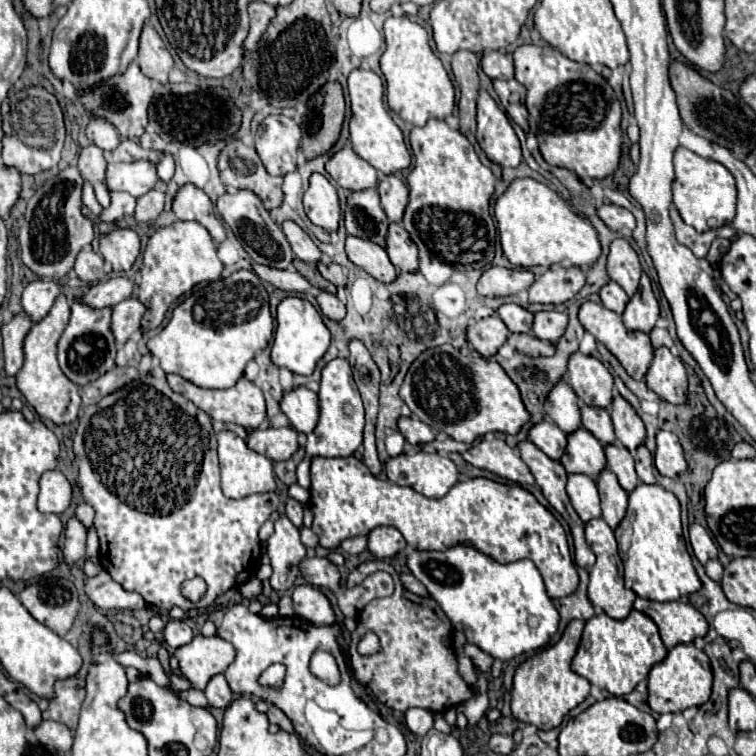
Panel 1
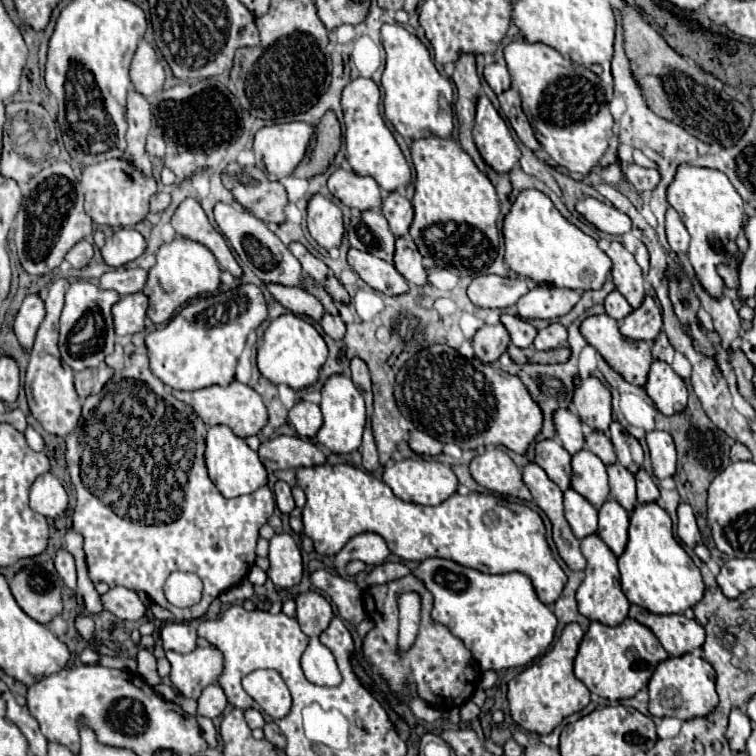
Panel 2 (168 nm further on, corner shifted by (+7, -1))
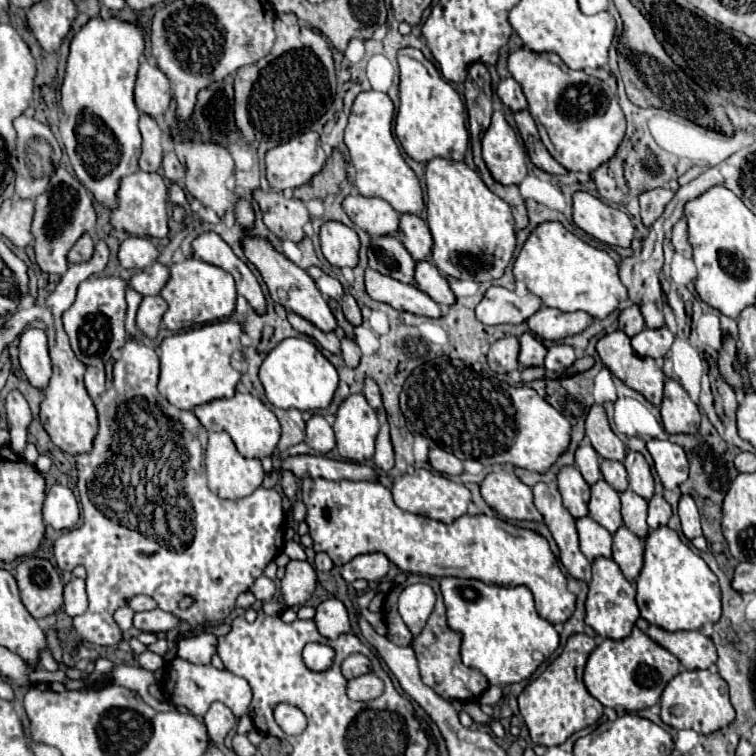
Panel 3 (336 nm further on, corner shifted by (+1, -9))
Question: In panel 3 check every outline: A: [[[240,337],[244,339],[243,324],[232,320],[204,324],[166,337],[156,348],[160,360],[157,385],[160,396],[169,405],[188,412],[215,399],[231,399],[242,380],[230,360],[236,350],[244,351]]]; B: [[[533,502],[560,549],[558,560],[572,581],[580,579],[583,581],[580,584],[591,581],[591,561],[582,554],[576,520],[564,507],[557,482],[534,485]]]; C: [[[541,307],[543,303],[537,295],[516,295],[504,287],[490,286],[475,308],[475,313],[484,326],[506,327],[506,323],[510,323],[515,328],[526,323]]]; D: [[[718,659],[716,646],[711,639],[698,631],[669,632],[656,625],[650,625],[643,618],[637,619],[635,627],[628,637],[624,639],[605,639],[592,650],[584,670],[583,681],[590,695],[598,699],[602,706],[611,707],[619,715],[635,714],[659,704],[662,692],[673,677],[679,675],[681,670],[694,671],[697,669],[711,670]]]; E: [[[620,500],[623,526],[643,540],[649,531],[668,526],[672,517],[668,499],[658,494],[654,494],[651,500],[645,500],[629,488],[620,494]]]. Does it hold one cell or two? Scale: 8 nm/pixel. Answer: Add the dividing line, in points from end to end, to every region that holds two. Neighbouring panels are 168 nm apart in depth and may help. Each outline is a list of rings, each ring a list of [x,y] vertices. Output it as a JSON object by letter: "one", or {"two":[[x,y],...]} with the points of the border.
{"A":"one","B":"one","C":"one","D":{"two":[[635,627],[639,627],[656,643],[669,650],[677,658],[682,668]]},"E":{"two":[[648,500],[646,523],[651,529]]}}

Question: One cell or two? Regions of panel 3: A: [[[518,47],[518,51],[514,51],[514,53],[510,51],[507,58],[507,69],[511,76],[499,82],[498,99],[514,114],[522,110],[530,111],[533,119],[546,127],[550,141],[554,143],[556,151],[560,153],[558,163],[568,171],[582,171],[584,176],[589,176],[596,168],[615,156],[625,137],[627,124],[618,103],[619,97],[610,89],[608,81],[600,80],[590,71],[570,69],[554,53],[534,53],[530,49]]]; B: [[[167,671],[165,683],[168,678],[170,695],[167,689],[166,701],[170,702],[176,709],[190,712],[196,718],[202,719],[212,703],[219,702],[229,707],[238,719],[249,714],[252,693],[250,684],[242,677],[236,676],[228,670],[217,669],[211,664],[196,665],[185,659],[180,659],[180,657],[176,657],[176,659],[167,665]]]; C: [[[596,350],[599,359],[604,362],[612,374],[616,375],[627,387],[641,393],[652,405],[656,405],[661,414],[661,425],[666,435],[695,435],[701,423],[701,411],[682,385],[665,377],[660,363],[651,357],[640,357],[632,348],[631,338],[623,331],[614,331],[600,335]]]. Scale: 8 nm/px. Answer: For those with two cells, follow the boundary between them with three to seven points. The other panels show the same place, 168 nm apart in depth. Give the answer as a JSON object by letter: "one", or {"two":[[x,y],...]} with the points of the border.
{"A":{"two":[[511,75],[525,97],[527,109]]},"B":"one","C":{"two":[[666,377],[664,379],[660,407]]}}

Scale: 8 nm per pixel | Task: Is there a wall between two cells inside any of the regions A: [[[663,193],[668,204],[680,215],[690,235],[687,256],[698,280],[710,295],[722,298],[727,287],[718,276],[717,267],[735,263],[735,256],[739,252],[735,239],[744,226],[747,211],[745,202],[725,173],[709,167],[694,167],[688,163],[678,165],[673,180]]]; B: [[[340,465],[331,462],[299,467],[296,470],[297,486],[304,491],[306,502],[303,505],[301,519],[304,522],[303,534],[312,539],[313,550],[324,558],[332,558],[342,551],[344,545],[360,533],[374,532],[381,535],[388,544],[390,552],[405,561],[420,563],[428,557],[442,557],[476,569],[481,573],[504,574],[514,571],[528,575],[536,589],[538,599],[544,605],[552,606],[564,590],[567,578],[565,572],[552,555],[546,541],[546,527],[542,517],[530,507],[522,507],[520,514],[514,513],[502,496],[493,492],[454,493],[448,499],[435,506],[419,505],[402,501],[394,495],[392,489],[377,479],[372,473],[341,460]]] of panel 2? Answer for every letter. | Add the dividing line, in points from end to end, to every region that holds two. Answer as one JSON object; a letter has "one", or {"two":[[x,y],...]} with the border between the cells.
{"A":"one","B":"one"}

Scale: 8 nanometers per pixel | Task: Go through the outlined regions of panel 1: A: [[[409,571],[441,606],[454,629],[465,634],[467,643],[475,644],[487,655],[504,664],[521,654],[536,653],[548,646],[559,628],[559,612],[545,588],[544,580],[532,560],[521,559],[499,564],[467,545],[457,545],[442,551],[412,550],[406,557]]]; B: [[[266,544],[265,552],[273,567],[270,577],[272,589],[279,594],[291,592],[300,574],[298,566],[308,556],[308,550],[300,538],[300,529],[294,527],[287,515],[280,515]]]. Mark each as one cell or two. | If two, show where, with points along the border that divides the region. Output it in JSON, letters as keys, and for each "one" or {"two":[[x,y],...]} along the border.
{"A":"one","B":"one"}

